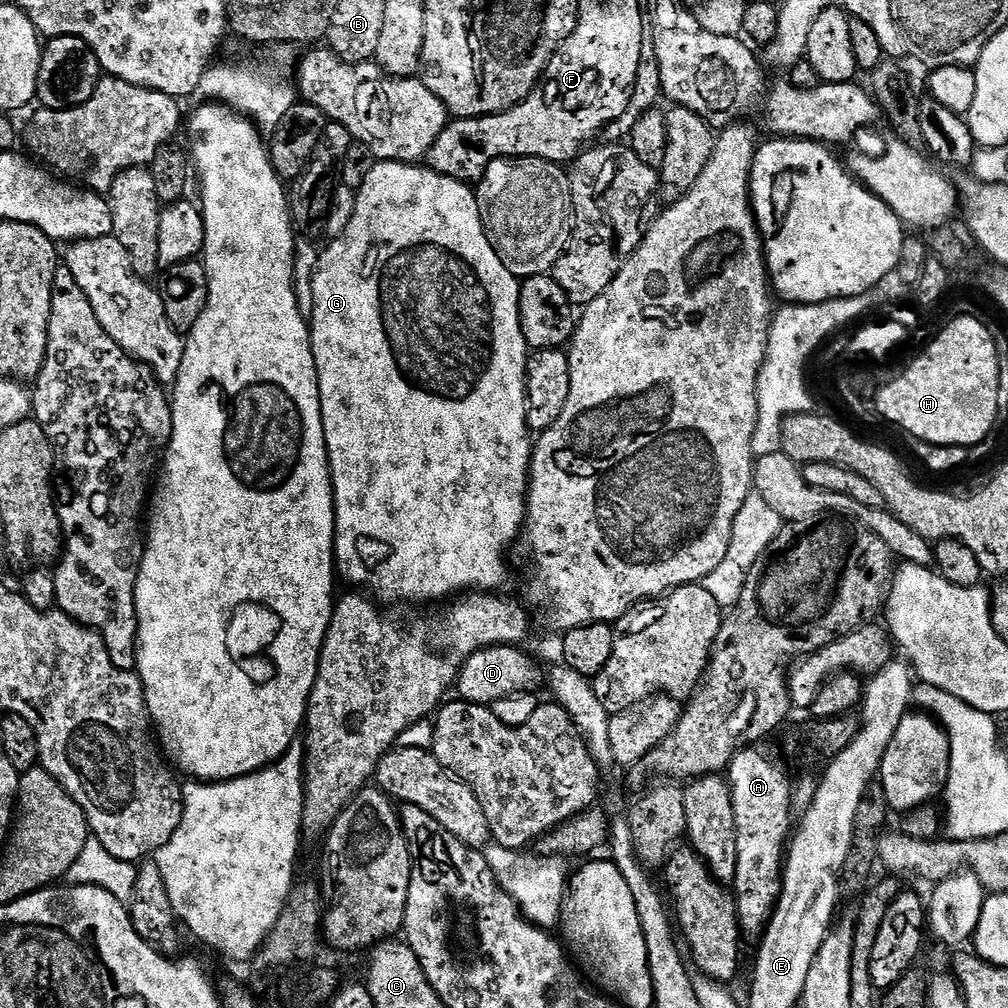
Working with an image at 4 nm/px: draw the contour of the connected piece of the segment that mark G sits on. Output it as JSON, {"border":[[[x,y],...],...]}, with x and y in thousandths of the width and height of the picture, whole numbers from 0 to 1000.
{"border":[[[382,159],[382,160],[380,160],[380,161],[374,161],[374,162],[373,162],[373,164],[372,164],[372,165],[371,165],[371,169],[367,169],[367,173],[366,173],[366,174],[365,174],[365,176],[364,176],[364,177],[363,177],[363,181],[359,181],[359,185],[358,185],[358,186],[357,186],[357,188],[355,188],[355,189],[354,189],[354,190],[353,190],[353,203],[352,203],[352,204],[351,204],[351,212],[350,212],[350,213],[349,213],[349,215],[348,215],[348,216],[347,216],[347,224],[343,224],[343,228],[342,228],[342,229],[341,229],[341,231],[340,231],[340,232],[338,232],[338,233],[337,233],[337,234],[334,234],[334,235],[332,235],[332,237],[330,237],[330,238],[329,238],[329,239],[328,239],[328,241],[329,241],[329,243],[327,243],[327,244],[326,244],[326,246],[325,246],[325,247],[323,247],[323,248],[321,248],[321,247],[320,247],[320,249],[318,249],[318,250],[317,250],[317,251],[316,251],[316,258],[315,258],[315,260],[314,260],[314,264],[313,264],[313,270],[313,270],[313,271],[312,271],[312,272],[311,272],[311,280],[310,280],[310,282],[311,282],[311,312],[310,312],[310,313],[309,313],[309,316],[308,316],[308,328],[309,328],[309,331],[310,331],[310,350],[311,350],[311,351],[312,351],[312,363],[313,363],[313,364],[313,364],[313,366],[314,366],[314,367],[315,367],[315,383],[316,383],[316,384],[317,384],[317,406],[318,406],[318,407],[319,407],[319,423],[320,423],[320,424],[321,424],[321,434],[322,434],[322,435],[323,435],[323,446],[324,446],[324,447],[325,447],[325,461],[326,461],[326,462],[327,462],[327,466],[328,466],[328,467],[329,467],[329,489],[330,489],[330,490],[331,490],[331,494],[332,494],[332,495],[333,495],[333,550],[332,550],[332,553],[331,553],[331,555],[332,555],[332,557],[333,557],[333,563],[334,563],[334,564],[335,564],[335,567],[336,567],[336,570],[337,570],[337,571],[338,571],[338,572],[340,572],[340,574],[341,574],[341,571],[342,571],[342,573],[343,573],[343,574],[345,574],[345,575],[346,575],[346,577],[347,577],[347,578],[349,578],[349,580],[348,580],[348,582],[349,582],[349,583],[350,583],[350,584],[353,584],[353,585],[364,585],[364,586],[365,586],[365,587],[366,587],[366,588],[368,588],[368,590],[369,590],[369,591],[370,591],[370,592],[372,592],[372,594],[373,594],[373,595],[374,595],[374,596],[377,596],[377,597],[380,597],[380,598],[381,598],[381,599],[382,599],[382,600],[385,600],[385,599],[425,599],[425,598],[427,598],[427,597],[428,597],[428,595],[440,595],[440,594],[441,594],[441,595],[440,595],[440,596],[443,596],[443,595],[444,595],[444,594],[445,594],[445,593],[448,593],[448,592],[451,592],[451,591],[452,591],[452,590],[453,590],[453,589],[460,589],[460,588],[463,588],[463,587],[464,587],[464,586],[465,586],[465,585],[496,585],[496,582],[498,582],[498,581],[499,581],[499,579],[500,579],[500,570],[502,570],[502,569],[503,569],[503,567],[504,567],[504,563],[503,563],[503,562],[502,562],[502,561],[500,561],[500,551],[502,551],[502,550],[503,550],[503,548],[504,548],[504,543],[506,543],[506,542],[507,542],[507,540],[508,540],[508,539],[510,539],[510,538],[511,538],[511,536],[512,536],[512,531],[514,531],[514,530],[515,530],[515,528],[516,528],[516,531],[517,531],[517,528],[518,528],[518,525],[519,525],[519,524],[520,524],[520,523],[521,523],[521,520],[522,520],[522,501],[523,501],[523,498],[524,498],[524,466],[525,466],[525,464],[527,464],[527,463],[528,463],[528,445],[529,445],[529,443],[530,443],[530,437],[529,437],[529,434],[528,434],[528,433],[527,433],[527,432],[526,432],[526,430],[525,430],[525,428],[524,428],[524,392],[523,392],[523,391],[522,391],[522,371],[523,371],[523,370],[524,370],[524,355],[525,355],[525,352],[526,352],[526,346],[525,346],[525,344],[524,344],[524,341],[523,341],[523,339],[522,339],[522,335],[520,335],[520,334],[519,334],[519,331],[518,331],[518,323],[517,323],[517,322],[516,322],[516,313],[515,313],[515,292],[516,292],[516,283],[517,283],[517,279],[516,279],[516,278],[515,278],[515,277],[514,277],[514,276],[513,276],[513,274],[512,274],[512,273],[510,273],[510,272],[509,272],[509,271],[508,271],[508,270],[507,270],[507,269],[506,269],[506,268],[502,268],[502,264],[498,264],[498,260],[497,260],[497,259],[496,259],[496,257],[495,257],[495,256],[494,256],[494,252],[493,252],[493,251],[492,251],[492,249],[491,249],[491,248],[490,248],[490,244],[486,244],[486,240],[485,240],[485,239],[484,239],[484,233],[482,233],[482,231],[481,231],[481,230],[480,230],[480,221],[478,221],[478,219],[476,219],[476,205],[475,205],[475,204],[474,204],[474,200],[473,200],[473,199],[472,199],[472,192],[471,192],[471,189],[469,189],[469,188],[468,188],[468,187],[467,187],[467,186],[465,186],[465,184],[464,184],[464,183],[463,183],[463,182],[461,182],[461,180],[458,180],[458,179],[451,179],[451,178],[450,178],[450,177],[446,177],[446,176],[445,176],[445,175],[438,175],[438,174],[437,174],[437,173],[435,173],[435,172],[434,172],[434,171],[431,171],[431,170],[429,170],[429,168],[428,168],[428,167],[426,167],[426,166],[424,166],[424,165],[414,165],[414,164],[413,164],[413,163],[412,163],[412,162],[409,162],[409,161],[394,161],[394,160],[392,160],[392,159]]]}

